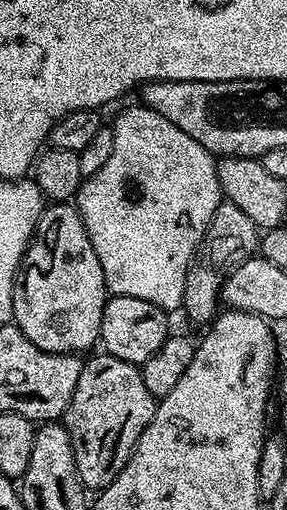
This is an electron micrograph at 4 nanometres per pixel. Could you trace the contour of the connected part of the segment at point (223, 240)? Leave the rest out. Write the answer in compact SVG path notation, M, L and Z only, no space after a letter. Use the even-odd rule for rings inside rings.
M223 203L217 208L217 214L211 219L207 231L193 255L193 264L187 271L183 313L202 327L208 326L218 316L221 289L225 280L239 268L243 262L254 256L259 249L259 226L239 207Z

